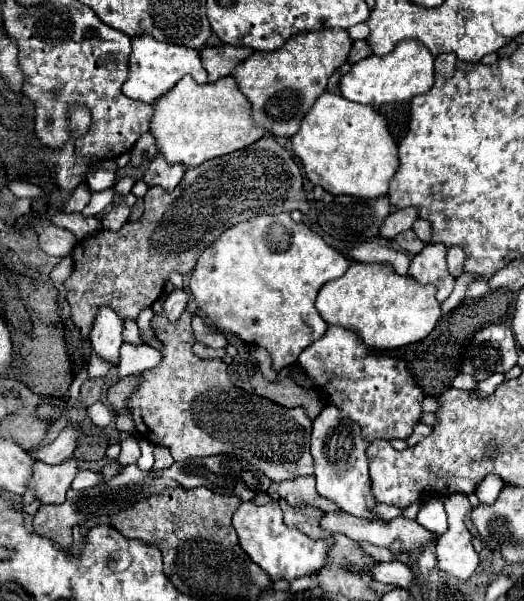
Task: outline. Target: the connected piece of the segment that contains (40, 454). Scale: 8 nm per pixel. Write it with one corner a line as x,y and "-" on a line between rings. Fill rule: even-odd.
69,425
61,431
61,437
57,437
51,445
39,449
35,453
35,457
43,463
49,463
49,465
59,465
67,459
73,459
73,453
75,453
75,447
77,447
77,441
81,439
81,431
77,425

